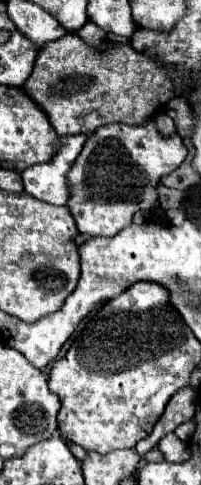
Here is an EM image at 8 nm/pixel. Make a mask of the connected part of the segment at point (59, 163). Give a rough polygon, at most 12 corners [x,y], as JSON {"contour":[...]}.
{"contour":[[87,135],[65,137],[49,163],[27,167],[25,191],[67,205],[69,169]]}

